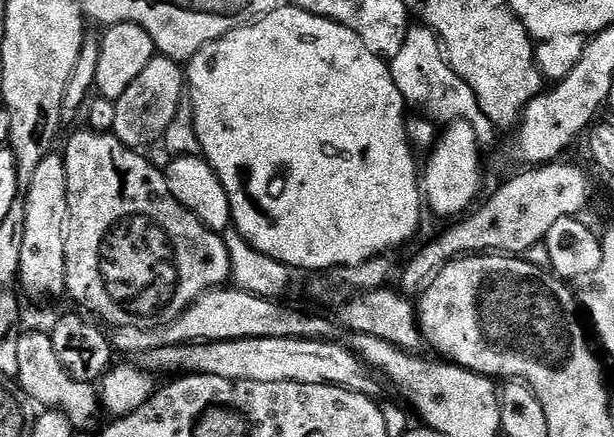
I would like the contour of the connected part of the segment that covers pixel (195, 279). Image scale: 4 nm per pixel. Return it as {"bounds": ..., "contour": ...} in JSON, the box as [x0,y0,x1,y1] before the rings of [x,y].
{"bounds":[61,129,231,327],"contour":[[[84,129],[79,131],[67,143],[67,148],[61,151],[67,178],[67,229],[65,231],[65,288],[66,294],[72,295],[83,307],[88,307],[95,315],[100,315],[105,322],[116,327],[157,327],[161,323],[169,323],[175,319],[197,297],[214,287],[222,287],[231,279],[229,251],[226,249],[222,234],[211,231],[185,205],[181,205],[169,193],[167,176],[159,171],[146,159],[146,154],[138,150],[123,146],[119,138],[113,133]]]}

